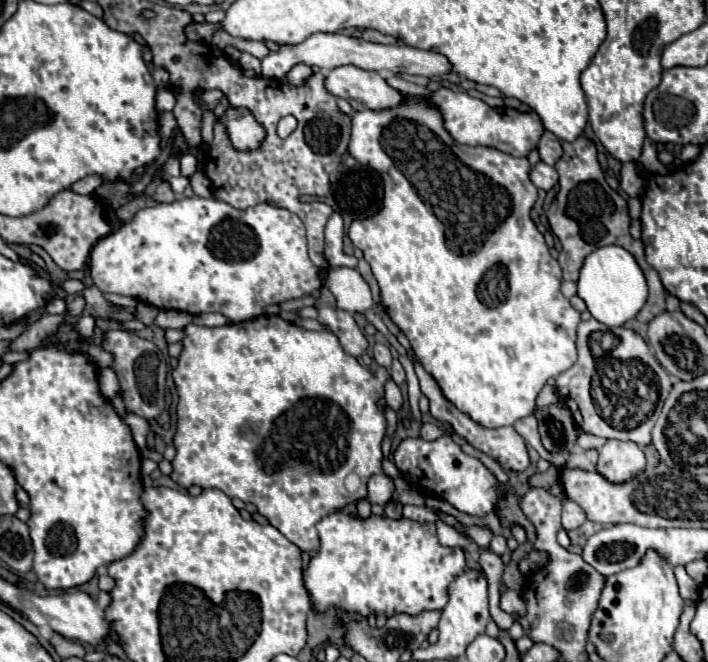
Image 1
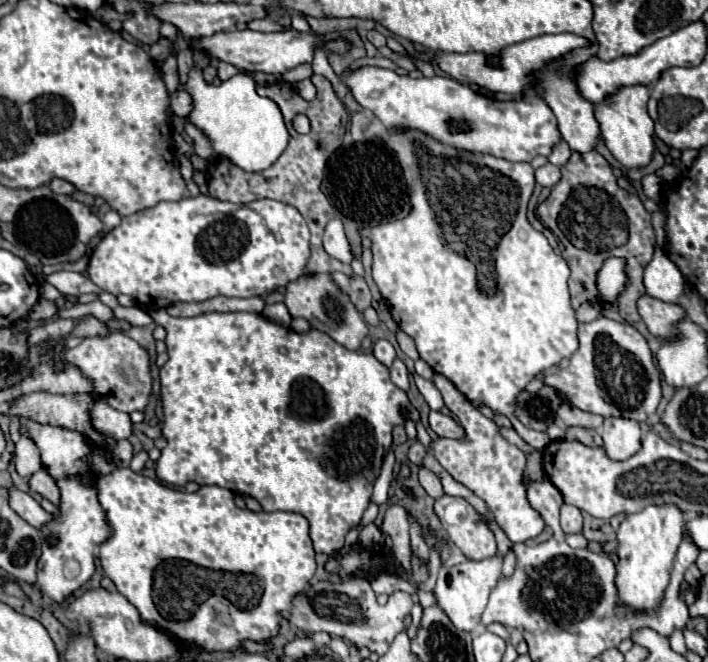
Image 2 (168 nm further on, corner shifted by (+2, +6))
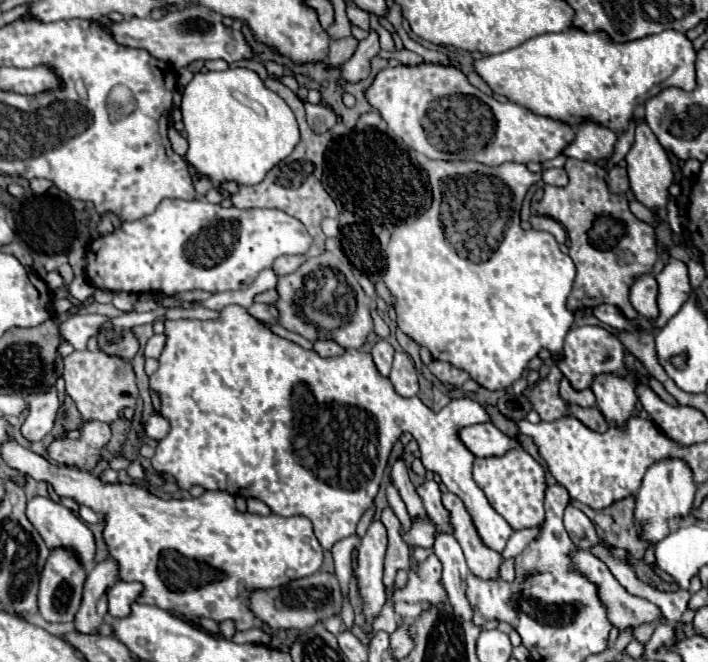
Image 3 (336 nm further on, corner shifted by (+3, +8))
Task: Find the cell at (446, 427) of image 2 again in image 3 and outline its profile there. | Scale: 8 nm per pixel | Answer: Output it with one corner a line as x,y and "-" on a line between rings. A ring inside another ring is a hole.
492,423
482,425
470,425
462,427
458,431
460,441
472,451
476,457
490,457
490,455
502,455
512,447
518,447
518,441
512,441
504,433
500,433

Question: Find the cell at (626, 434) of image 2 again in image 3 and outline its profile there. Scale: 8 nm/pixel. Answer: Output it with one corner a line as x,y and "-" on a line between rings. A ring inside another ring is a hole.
598,375
592,383
596,407
610,425
624,427
636,415
636,393
630,381
614,375

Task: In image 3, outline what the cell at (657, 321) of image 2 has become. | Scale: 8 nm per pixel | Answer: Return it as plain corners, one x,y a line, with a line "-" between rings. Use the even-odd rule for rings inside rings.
640,275
630,289
632,307
650,321
658,319
660,315
658,305
656,305
656,293
658,293
658,285
656,285
656,279
650,275

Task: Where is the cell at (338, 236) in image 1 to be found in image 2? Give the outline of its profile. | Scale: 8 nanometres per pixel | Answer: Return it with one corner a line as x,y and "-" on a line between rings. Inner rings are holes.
337,219
327,223
325,237
323,237
323,247
331,257
339,259
341,263
351,263
351,259
353,259
347,237
343,233
343,223
337,221

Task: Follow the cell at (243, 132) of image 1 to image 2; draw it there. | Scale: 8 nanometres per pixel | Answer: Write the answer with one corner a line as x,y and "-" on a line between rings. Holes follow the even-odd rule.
191,69
183,89
193,99
193,109
187,119
201,129
211,143
213,155
207,159
209,163
227,159
247,173
257,173
271,167
285,151
289,131
281,109
273,99
261,97
255,91
255,81
249,75
239,73
227,81
221,81
219,85
213,85
203,79
199,69

